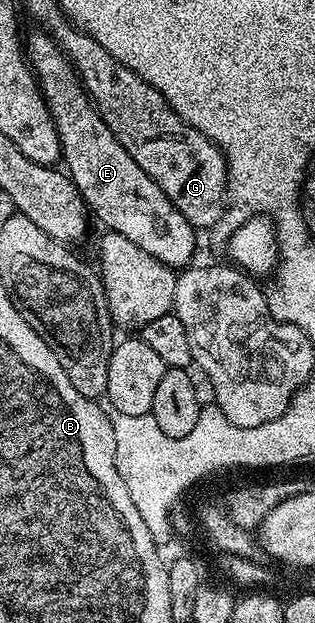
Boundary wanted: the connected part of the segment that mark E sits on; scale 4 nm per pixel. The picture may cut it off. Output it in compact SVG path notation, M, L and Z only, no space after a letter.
M41 29L35 32L35 35L25 36L24 54L32 64L34 78L42 88L46 107L60 137L61 162L66 163L65 170L82 194L89 214L93 218L95 215L106 231L115 231L120 237L128 237L128 241L136 241L144 253L152 253L152 257L166 267L185 268L194 255L195 227L172 205L172 201L168 201L164 189L160 189L160 185L132 161L128 149L116 141L112 129L108 129L94 108L74 73L74 66L58 44L47 32Z

